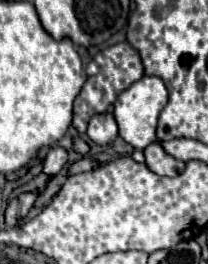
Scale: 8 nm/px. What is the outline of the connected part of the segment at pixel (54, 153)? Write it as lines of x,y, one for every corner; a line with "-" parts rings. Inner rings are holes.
52,146
44,160
44,172
50,176
56,176
66,162
68,162
68,152
62,146

